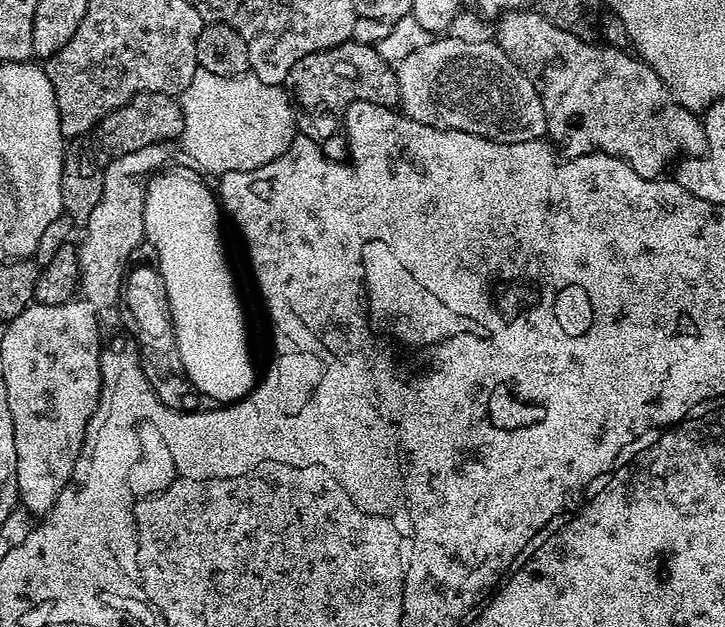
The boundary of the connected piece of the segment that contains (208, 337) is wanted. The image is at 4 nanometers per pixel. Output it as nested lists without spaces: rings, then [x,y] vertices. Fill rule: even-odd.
[[[162,170],[153,173],[149,177],[148,183],[145,185],[144,190],[144,202],[143,202],[143,226],[145,241],[156,250],[156,254],[160,260],[160,271],[158,271],[159,277],[161,277],[166,286],[171,315],[173,316],[173,326],[175,332],[175,351],[178,352],[179,357],[182,358],[183,368],[187,372],[187,376],[192,382],[194,382],[196,388],[209,400],[218,404],[236,403],[237,400],[241,400],[248,395],[255,387],[258,372],[254,370],[254,360],[250,352],[250,330],[246,324],[246,314],[244,312],[244,306],[240,298],[240,292],[237,288],[238,282],[236,280],[236,274],[234,272],[234,266],[230,262],[228,256],[228,250],[224,242],[224,236],[222,234],[222,224],[220,222],[220,216],[222,220],[222,208],[219,204],[217,195],[198,179],[180,171],[180,170]]]

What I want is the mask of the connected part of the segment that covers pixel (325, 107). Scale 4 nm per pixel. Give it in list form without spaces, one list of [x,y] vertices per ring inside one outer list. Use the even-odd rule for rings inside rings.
[[[353,39],[333,48],[306,54],[306,58],[294,62],[286,84],[295,111],[300,115],[299,131],[317,142],[341,131],[342,121],[355,100],[389,106],[399,105],[400,102],[395,67],[381,58],[373,45],[360,44]]]

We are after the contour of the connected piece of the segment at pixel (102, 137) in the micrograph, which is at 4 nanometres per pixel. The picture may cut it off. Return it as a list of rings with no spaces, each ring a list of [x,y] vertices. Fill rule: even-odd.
[[[139,92],[130,102],[102,117],[94,129],[94,140],[101,153],[112,156],[130,154],[151,144],[167,145],[168,140],[179,141],[184,119],[179,99],[167,92]]]

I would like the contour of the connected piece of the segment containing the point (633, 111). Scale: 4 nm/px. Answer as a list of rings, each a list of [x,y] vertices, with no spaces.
[[[539,10],[505,12],[495,24],[495,43],[524,71],[526,78],[534,82],[548,119],[547,135],[565,157],[605,152],[607,156],[616,156],[627,162],[633,170],[642,174],[642,178],[654,180],[663,173],[660,171],[668,163],[673,163],[672,156],[687,158],[704,155],[708,143],[701,117],[683,108],[672,97],[662,78],[658,78],[656,71],[639,55],[627,56],[629,53],[623,48],[609,48],[603,42],[566,34],[566,30],[558,30],[558,26],[554,26],[554,22],[547,20]]]

